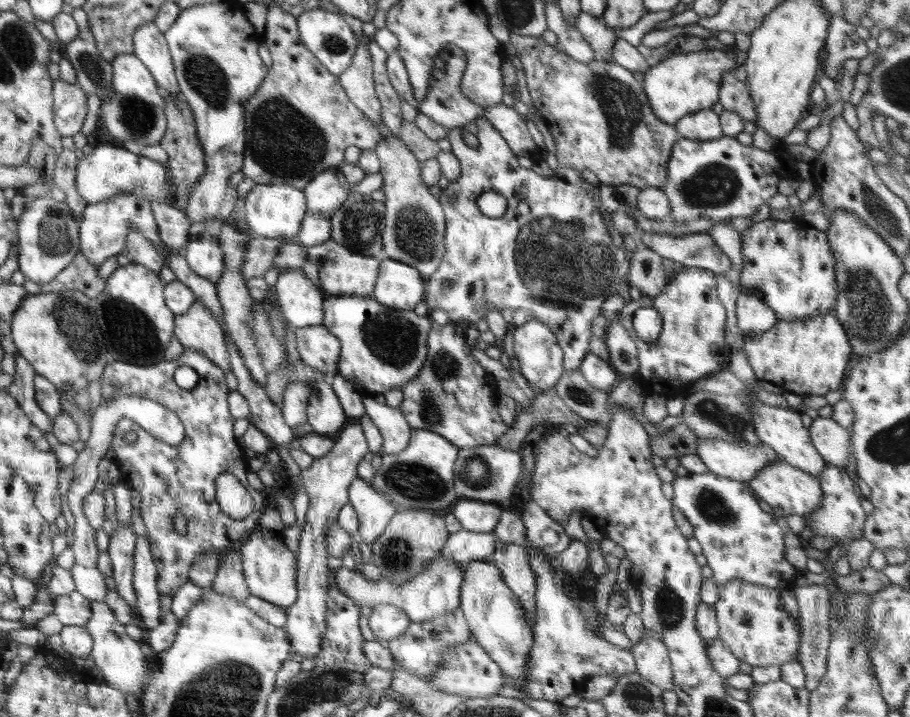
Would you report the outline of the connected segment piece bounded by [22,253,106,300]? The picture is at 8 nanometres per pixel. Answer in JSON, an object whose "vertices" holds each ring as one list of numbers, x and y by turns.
{"vertices":[[78,254,73,262,61,272,52,282,38,284,32,280,25,280,22,286,28,294,55,292,64,293,67,290,82,292,83,296,94,300,106,286,106,278,100,278,98,266,90,264,83,254]]}

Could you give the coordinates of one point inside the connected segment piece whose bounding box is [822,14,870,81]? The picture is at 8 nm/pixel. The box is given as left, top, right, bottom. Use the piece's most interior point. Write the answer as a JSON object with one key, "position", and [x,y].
{"position":[842,42]}

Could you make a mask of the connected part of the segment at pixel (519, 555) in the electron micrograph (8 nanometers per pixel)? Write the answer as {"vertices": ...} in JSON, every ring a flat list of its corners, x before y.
{"vertices":[[510,543,503,548,495,548,489,560,500,570,504,583,519,599,525,617,529,622,534,621,536,576,530,570,530,562,521,546]]}

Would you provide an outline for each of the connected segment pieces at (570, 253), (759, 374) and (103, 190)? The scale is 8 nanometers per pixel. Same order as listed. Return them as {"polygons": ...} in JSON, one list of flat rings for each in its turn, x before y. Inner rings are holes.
{"polygons":[[[476,120,470,122,461,127,454,128,448,131,447,140,451,144,451,154,454,154,461,164,461,173,456,180,450,181,447,188,442,189,442,195,439,197,439,202,444,212,444,218,446,222,445,235,444,235,444,248,445,253,441,263,438,265,436,272,425,279,425,298,426,304,429,308,429,312,433,310,444,310,448,314,452,322,458,322,459,320,466,319,474,326,479,320,482,320,488,312,491,310,501,311,503,308,510,308,510,310,518,310,524,308,530,311,530,314,534,319,539,320,546,324,548,328,554,333,554,336,558,340,560,349,563,351,563,370,564,373,579,368,580,363,584,359,586,354,589,354,589,338,591,336,591,326,593,320,601,314,602,303,610,296,618,295,619,287,622,282,629,276,629,270,631,265,631,257,634,251,627,251,624,243,620,247,616,247,612,243,612,237,604,220,601,216,601,212,598,212,598,208,592,201,592,197,588,195,588,191,582,189,580,184,571,184,562,180,559,176,546,177,534,173,532,169,522,168,522,165,516,159,516,156,512,153,512,150,508,147,508,144,504,141,504,138,492,128,492,125,488,124,486,120],[463,134,473,134,478,139,478,148,471,148,464,142],[484,192,497,192,502,194,507,201,506,212,499,218,489,218,486,215,482,215,476,200,478,196,484,194],[443,283,450,286,448,289,443,289]],[[833,312,826,313,824,316,809,316,803,320,780,320,766,332,749,332,746,334,742,348,756,380,771,381,774,386,802,397,824,396,828,392,842,388,844,372,846,372,850,354,853,353,846,331]],[[99,144,93,148,92,154,83,156,77,162,75,172,75,185,82,199,86,204,100,204,108,201,112,196,121,195,123,192,141,196,146,200,165,203,171,180,167,162,158,162,140,156,137,153,129,152,123,147,110,146,110,144]]]}

